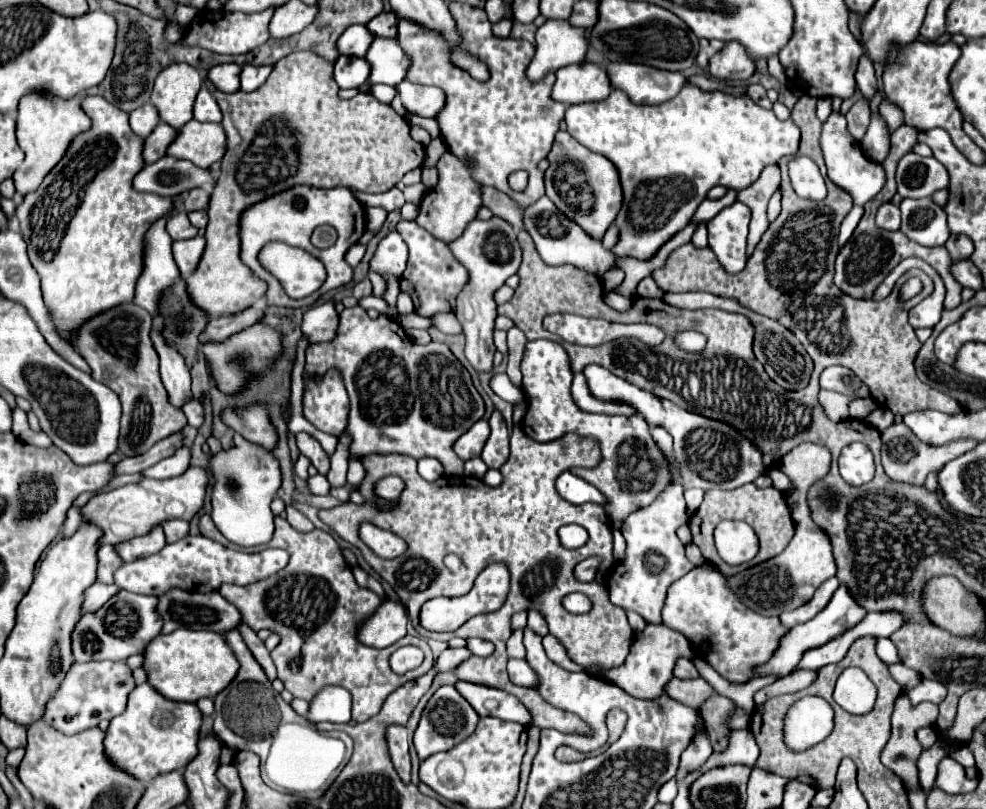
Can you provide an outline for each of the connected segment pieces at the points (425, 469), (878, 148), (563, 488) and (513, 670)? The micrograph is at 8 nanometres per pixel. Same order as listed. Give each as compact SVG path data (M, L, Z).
M425 457L418 461L418 473L426 479L426 481L435 481L441 477L441 465L439 461L432 461L430 457Z
M878 90L870 102L870 109L872 109L870 127L864 135L864 139L860 141L864 153L876 163L882 163L884 157L890 153L890 131L888 131L888 125L886 125L886 121L882 119L882 115L878 111L878 105L881 101L882 94Z
M564 471L556 479L556 491L570 503L584 503L592 501L598 505L604 505L604 497L594 489L588 481L582 481L580 477L572 475L570 471Z
M510 659L508 661L508 675L514 685L522 685L522 687L536 685L536 673L528 667L528 663L524 659Z

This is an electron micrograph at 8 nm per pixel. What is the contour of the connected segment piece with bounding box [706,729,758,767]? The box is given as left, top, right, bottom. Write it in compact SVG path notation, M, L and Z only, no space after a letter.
M738 729L730 735L730 745L726 753L712 755L706 767L724 765L724 763L740 763L740 765L754 767L756 759L758 759L758 745L754 743L754 735L748 729Z

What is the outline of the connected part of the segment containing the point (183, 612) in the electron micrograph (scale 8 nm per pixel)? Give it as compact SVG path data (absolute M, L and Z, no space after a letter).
M170 589L168 593L162 593L158 597L158 613L164 619L164 633L172 633L180 627L186 629L208 629L208 631L216 631L216 633L224 633L226 629L234 629L242 617L238 613L238 609L228 603L218 591L210 591L210 593L188 593L184 589Z

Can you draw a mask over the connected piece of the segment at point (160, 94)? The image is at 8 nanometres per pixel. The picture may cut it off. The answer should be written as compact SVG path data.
M170 65L154 83L152 105L158 109L160 121L180 129L192 119L192 107L202 87L202 77L192 65Z

